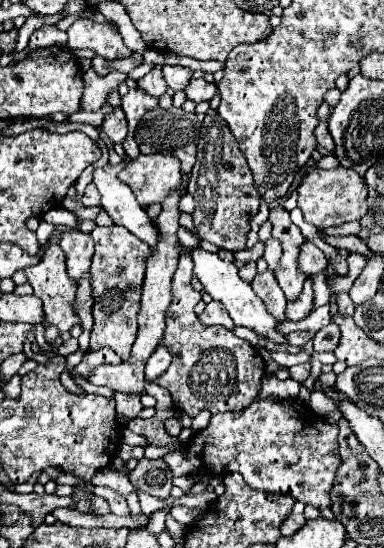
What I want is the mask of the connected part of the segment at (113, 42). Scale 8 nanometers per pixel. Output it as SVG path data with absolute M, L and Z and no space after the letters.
M78 18L68 28L68 46L70 48L90 48L108 60L132 56L132 50L126 48L114 24L108 24L108 22L98 24L90 18Z

